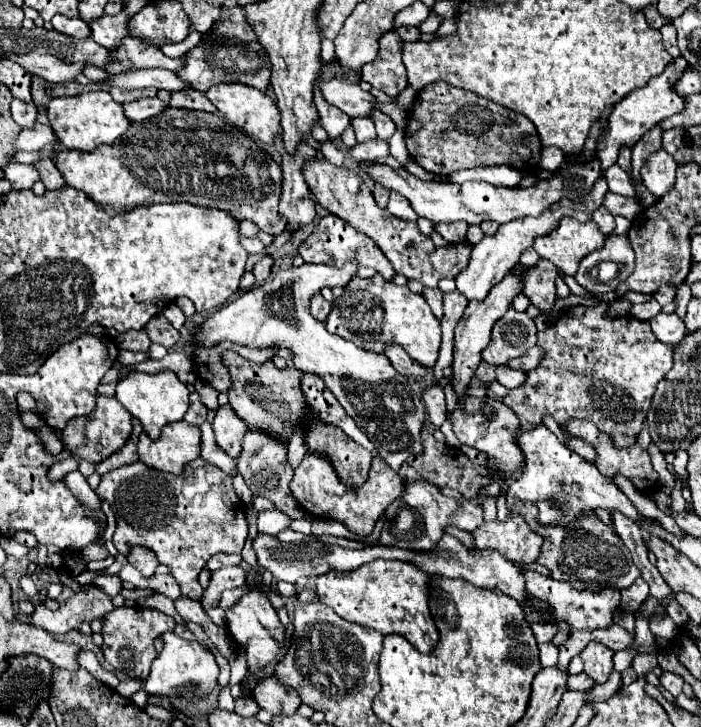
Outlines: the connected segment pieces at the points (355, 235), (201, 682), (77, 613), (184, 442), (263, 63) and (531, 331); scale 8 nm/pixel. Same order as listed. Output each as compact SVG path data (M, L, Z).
M325 215L313 229L313 233L301 243L299 255L303 257L305 263L323 263L323 265L333 265L333 267L343 267L347 261L353 261L355 265L363 267L373 267L379 275L383 275L387 281L395 277L395 269L391 267L389 259L379 251L379 247L367 239L363 233L353 229L349 223L341 221L335 215Z
M163 633L163 651L157 655L157 659L151 665L151 673L145 679L145 687L133 694L131 701L139 708L144 709L150 693L161 693L161 695L177 695L189 703L201 701L217 687L217 675L219 665L215 661L215 655L209 647L201 645L199 641L187 641L181 639L175 633Z
M87 585L85 593L75 593L65 605L57 611L39 605L31 615L33 625L45 629L51 635L65 635L71 629L77 629L83 621L93 621L95 617L103 617L113 609L111 597L99 591L95 585Z
M175 421L163 427L157 441L153 441L147 433L141 433L137 455L139 461L153 469L181 475L187 463L201 457L201 431L185 421Z
M205 33L203 41L187 53L187 61L179 71L179 77L191 81L197 91L207 91L209 87L221 83L245 83L265 93L271 77L271 61L259 41L245 43L235 37L211 37L211 33Z
M509 309L493 327L491 343L483 349L481 357L489 365L505 365L509 359L527 353L537 341L537 327L525 313Z

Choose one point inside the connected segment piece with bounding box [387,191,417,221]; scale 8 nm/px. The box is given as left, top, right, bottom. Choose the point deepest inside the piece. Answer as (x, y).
(399, 206)

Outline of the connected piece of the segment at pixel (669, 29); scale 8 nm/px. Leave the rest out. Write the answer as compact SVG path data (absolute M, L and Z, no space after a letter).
M669 23L669 25L663 25L663 27L661 27L661 35L663 35L663 45L665 45L665 49L669 51L669 55L671 55L673 59L681 57L679 47L677 47L677 29L675 29L671 23Z

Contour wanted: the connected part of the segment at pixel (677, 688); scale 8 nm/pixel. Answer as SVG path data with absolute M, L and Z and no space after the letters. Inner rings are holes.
M665 671L663 673L663 677L661 677L661 685L671 693L671 695L679 695L681 693L681 687L683 687L683 677L681 675L675 675L675 673L669 673L669 671Z

